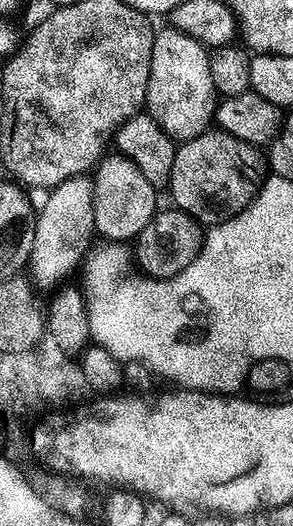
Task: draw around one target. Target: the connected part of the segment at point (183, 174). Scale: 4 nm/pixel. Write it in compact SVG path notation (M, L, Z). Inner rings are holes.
M219 129L203 131L198 137L185 139L177 146L174 165L166 184L172 190L177 208L193 215L201 225L221 223L246 209L260 192L266 178L266 163L255 146L238 141Z

